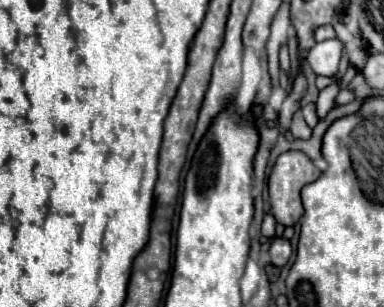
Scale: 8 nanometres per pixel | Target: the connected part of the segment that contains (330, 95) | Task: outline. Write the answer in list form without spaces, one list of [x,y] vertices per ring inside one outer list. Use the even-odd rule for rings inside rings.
[[[339,82],[327,86],[325,90],[319,92],[319,100],[317,100],[317,116],[319,116],[319,120],[325,120],[325,116],[335,108],[337,92],[339,92]]]

